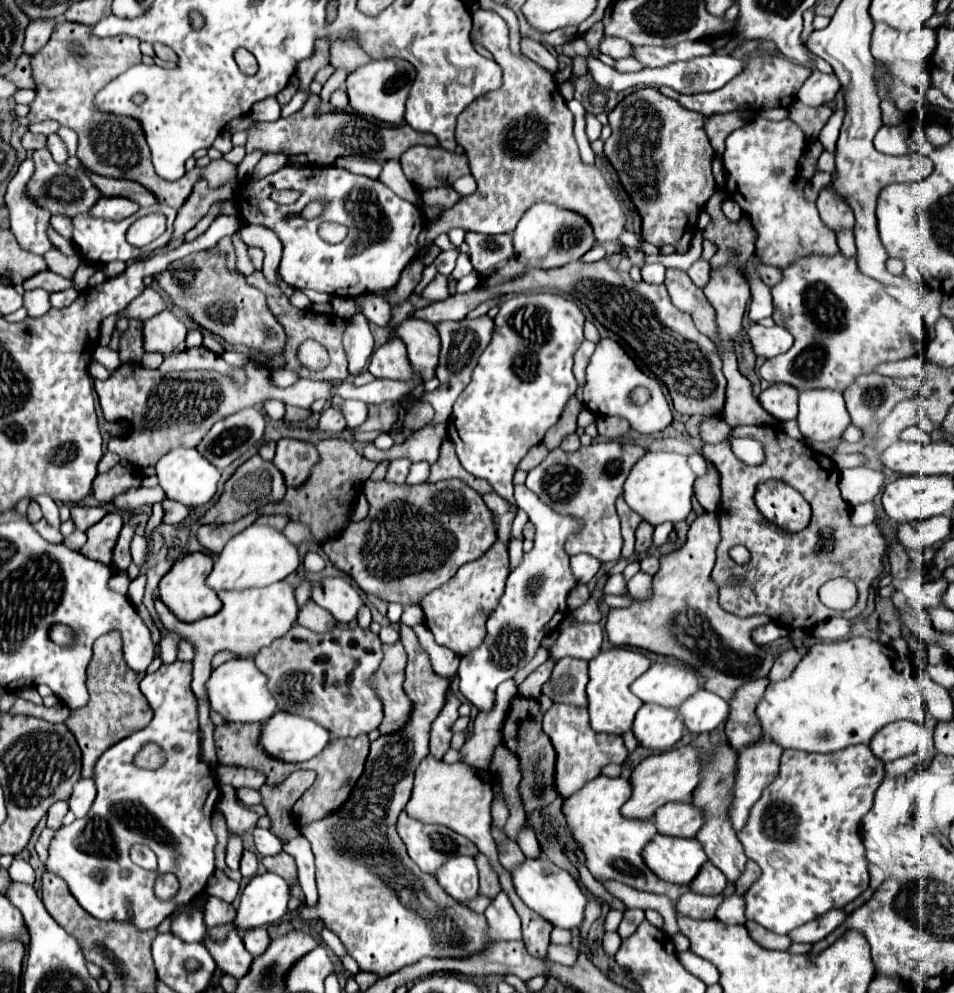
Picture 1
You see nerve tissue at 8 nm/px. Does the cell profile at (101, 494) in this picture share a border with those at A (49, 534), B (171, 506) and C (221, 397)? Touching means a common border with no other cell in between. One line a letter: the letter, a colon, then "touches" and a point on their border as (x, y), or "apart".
A: apart
B: apart
C: touches (130, 471)

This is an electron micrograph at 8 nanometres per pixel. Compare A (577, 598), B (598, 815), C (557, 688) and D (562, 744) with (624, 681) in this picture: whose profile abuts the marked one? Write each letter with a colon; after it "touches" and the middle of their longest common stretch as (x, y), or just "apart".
A: apart
B: apart
C: touches (587, 683)
D: touches (596, 730)

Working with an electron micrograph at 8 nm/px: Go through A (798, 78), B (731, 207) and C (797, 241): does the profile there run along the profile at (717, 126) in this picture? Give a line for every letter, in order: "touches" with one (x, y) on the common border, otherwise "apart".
A: touches (725, 112)
B: apart
C: touches (729, 134)

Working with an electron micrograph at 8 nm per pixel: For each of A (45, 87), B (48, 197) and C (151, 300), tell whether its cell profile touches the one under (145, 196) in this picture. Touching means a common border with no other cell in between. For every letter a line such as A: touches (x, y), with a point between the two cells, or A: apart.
A: touches (128, 179)
B: touches (94, 184)
C: apart

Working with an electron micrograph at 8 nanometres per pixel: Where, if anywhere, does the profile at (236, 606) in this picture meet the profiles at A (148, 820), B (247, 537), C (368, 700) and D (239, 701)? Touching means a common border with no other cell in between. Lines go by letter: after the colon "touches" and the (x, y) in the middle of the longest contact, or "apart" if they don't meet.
A: touches (190, 683)
B: touches (250, 587)
C: touches (274, 640)
D: touches (205, 685)

